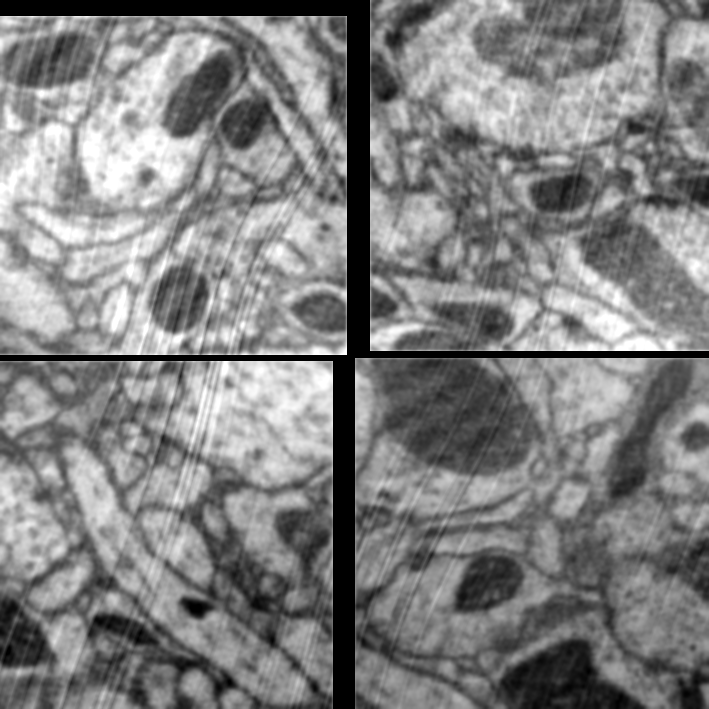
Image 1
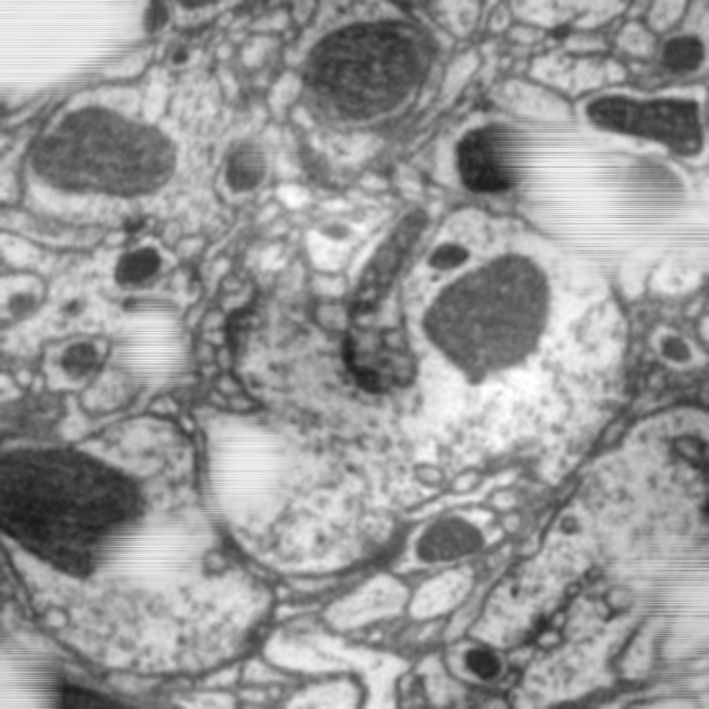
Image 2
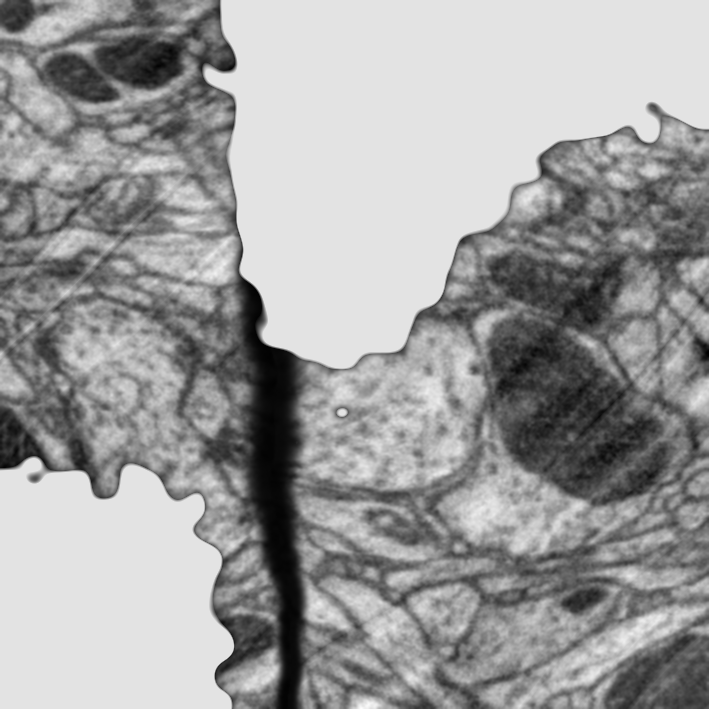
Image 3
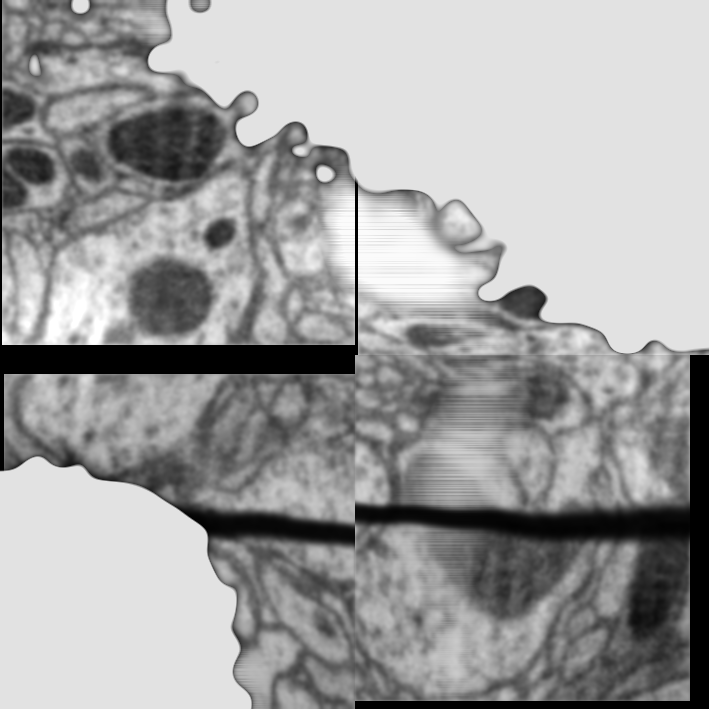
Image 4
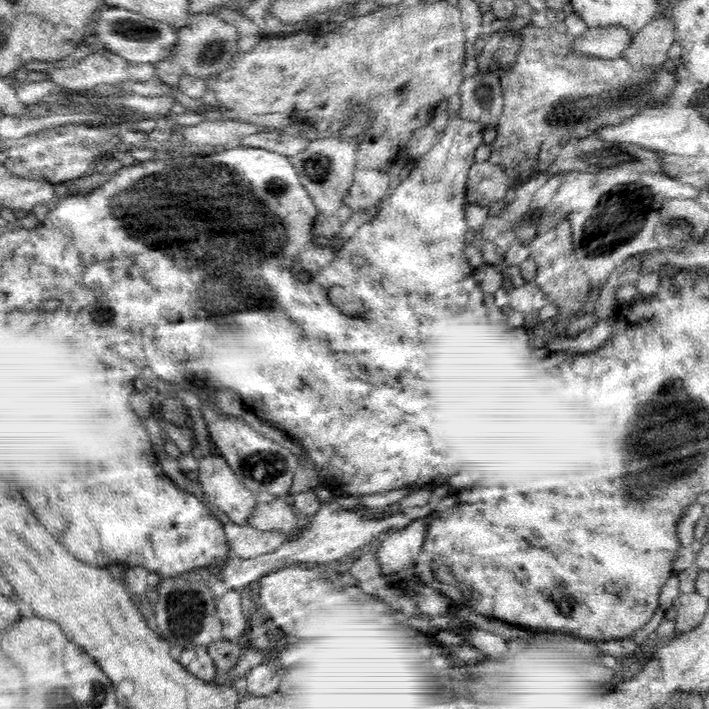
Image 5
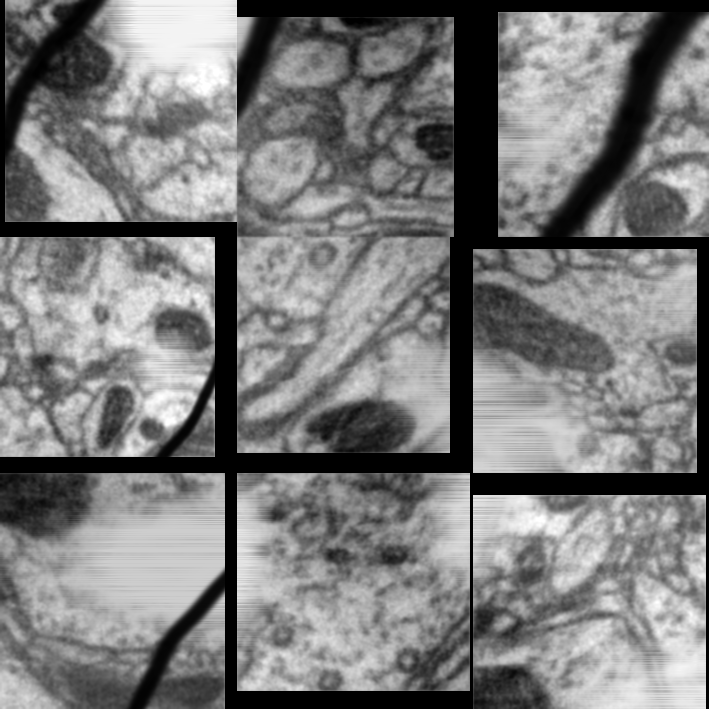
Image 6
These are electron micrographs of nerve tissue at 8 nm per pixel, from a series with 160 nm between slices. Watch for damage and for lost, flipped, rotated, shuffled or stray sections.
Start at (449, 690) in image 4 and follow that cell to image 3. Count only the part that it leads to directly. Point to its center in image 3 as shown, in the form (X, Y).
(567, 478)

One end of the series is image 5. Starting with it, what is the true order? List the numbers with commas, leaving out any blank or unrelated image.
5, 6, 2, 4, 3, 1

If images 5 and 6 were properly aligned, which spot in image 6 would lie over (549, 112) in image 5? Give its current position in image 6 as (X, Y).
(615, 351)

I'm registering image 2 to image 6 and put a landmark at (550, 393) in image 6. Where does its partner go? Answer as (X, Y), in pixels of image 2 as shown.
(120, 212)

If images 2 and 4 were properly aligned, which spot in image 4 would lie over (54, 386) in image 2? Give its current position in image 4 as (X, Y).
(576, 426)

